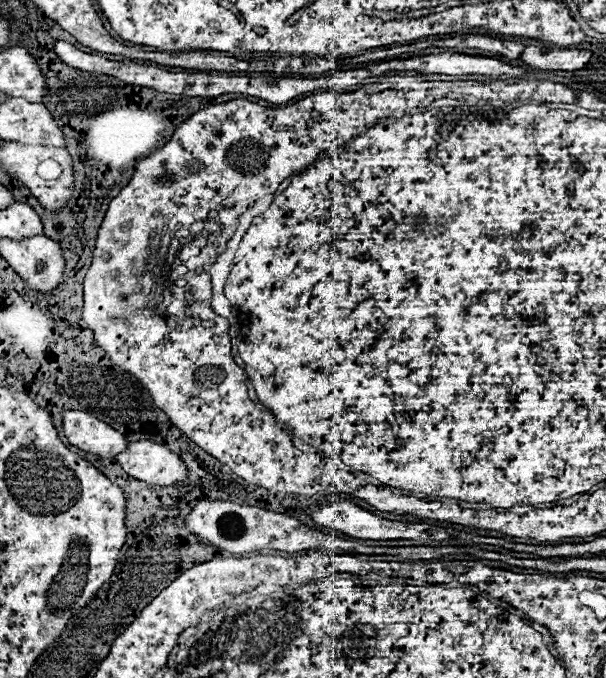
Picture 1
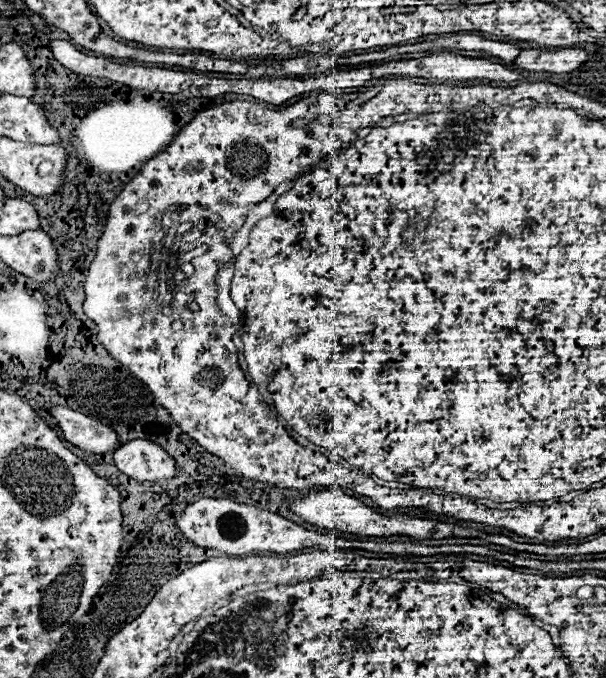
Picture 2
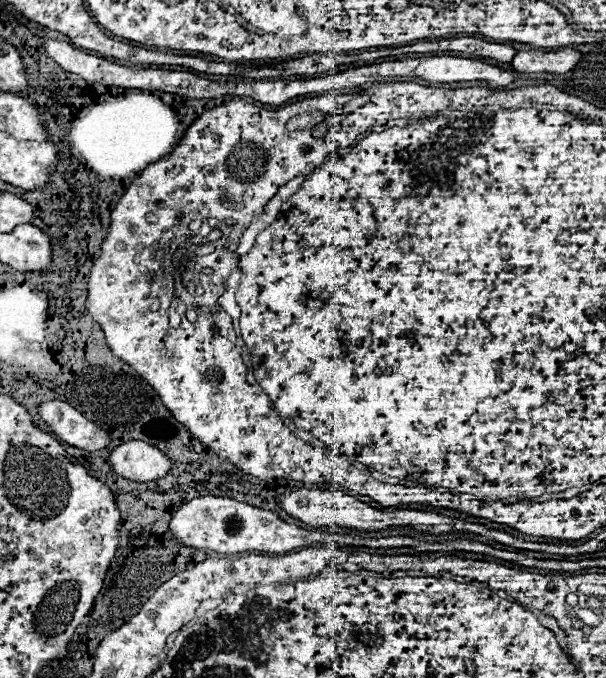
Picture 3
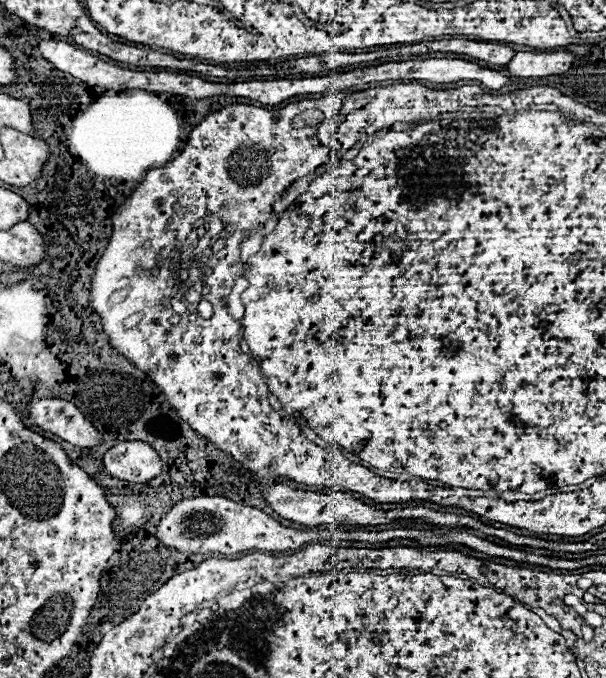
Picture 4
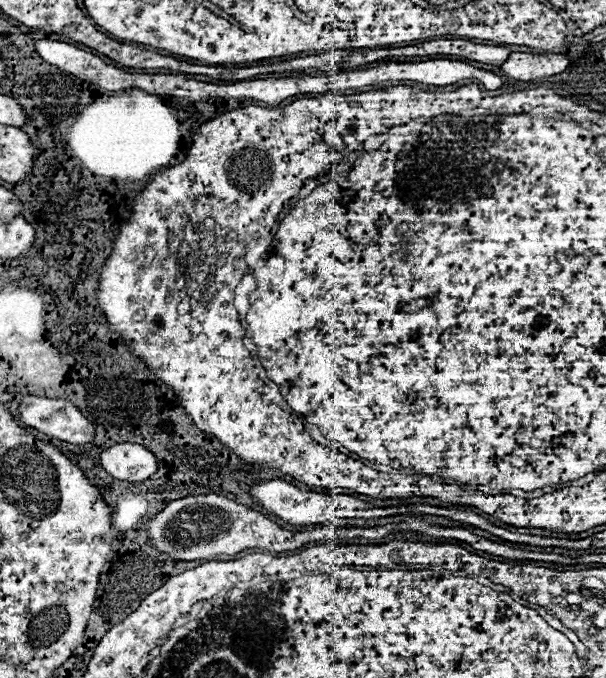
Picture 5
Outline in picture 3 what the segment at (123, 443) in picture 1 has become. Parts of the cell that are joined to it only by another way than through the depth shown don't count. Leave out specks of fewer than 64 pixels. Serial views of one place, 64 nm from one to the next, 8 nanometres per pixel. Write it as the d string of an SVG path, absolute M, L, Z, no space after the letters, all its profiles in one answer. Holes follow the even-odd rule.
M52 400L44 402L40 406L40 420L48 424L48 428L58 434L64 442L82 448L86 452L98 452L110 446L112 434L102 430L92 420L84 418L78 410L74 410L70 404Z

